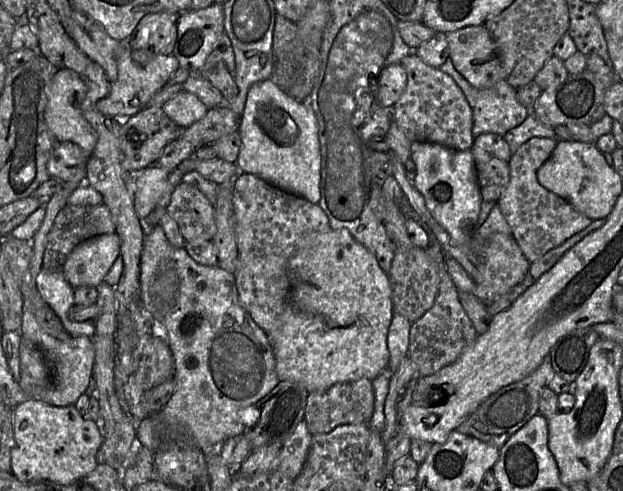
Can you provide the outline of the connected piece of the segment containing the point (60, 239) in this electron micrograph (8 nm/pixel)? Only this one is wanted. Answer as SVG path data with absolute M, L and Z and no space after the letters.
M67 205L55 218L48 236L42 268L47 271L63 272L65 261L79 244L94 237L112 233L116 233L116 225L110 210L105 205Z

